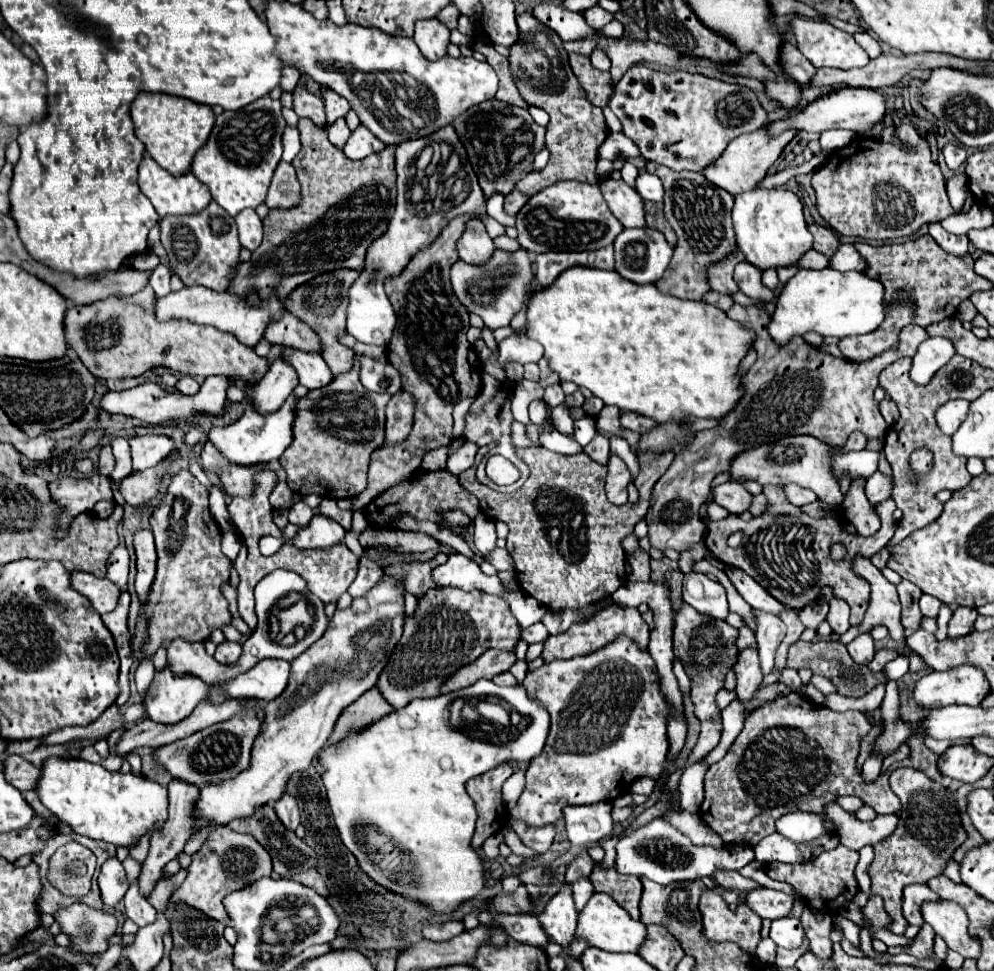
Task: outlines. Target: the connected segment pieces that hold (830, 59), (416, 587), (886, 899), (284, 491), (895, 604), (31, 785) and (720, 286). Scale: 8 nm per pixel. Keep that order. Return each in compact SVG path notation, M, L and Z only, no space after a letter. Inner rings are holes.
M793 18L791 22L793 34L797 38L797 48L801 54L815 66L815 68L841 68L841 70L851 70L851 68L863 68L869 64L867 52L855 42L855 38L847 32L841 32L839 28L823 22L823 20L811 20L811 18Z
M439 554L431 562L397 562L393 566L385 566L383 570L393 570L393 574L401 574L401 570L409 570L409 574L405 574L405 588L415 598L423 598L429 590L439 586L433 580L431 572L433 572L433 568L437 568L437 566L441 566L445 562L447 562L447 556Z
M897 768L895 772L891 772L891 790L901 800L901 810L897 812L899 818L895 814L887 814L887 816L877 816L871 822L861 822L861 828L857 832L859 836L855 836L855 818L843 808L831 812L835 810L835 804L829 804L827 816L839 824L841 844L853 850L861 850L867 844L869 846L875 844L873 846L875 858L867 870L871 876L871 894L883 898L885 912L891 918L891 924L887 928L893 934L903 936L909 926L901 914L903 888L907 884L927 884L931 878L941 876L947 862L953 858L953 852L967 840L967 832L961 824L953 790L941 786L939 782L933 782L923 772L913 768Z
M271 460L265 466L269 466L269 470L277 470L277 476L279 476L279 484L275 486L275 490L271 494L271 506L275 510L291 508L297 502L297 494L293 490L289 490L289 486L287 486L287 474L285 474L283 466L279 464L279 460Z
M855 556L853 572L871 584L871 600L869 600L869 608L863 624L857 628L851 626L847 632L847 638L853 640L859 632L863 632L865 624L883 624L889 630L893 640L903 642L905 638L903 638L903 626L901 626L901 604L899 604L895 586L885 580L885 576L871 564L869 558Z
M9 756L5 760L5 778L19 792L35 790L39 776L41 776L41 770L37 768L37 772L35 772L35 766L31 762L27 762L23 756Z
M733 250L729 254L729 258L723 258L715 264L711 264L707 268L707 282L709 282L709 288L715 290L715 292L721 292L721 294L735 294L739 292L735 280L733 280L733 268L743 262L745 256L741 254L741 250Z

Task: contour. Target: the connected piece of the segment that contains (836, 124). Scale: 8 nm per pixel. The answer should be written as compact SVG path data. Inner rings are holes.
M843 86L835 92L819 96L815 102L811 102L805 110L793 114L789 120L777 120L769 124L769 134L781 134L781 130L795 128L799 132L825 132L833 128L851 130L861 138L869 136L869 130L885 116L885 96L879 90L869 88L849 88Z

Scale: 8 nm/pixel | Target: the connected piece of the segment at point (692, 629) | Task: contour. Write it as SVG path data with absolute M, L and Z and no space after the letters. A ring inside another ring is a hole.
M685 606L675 614L675 634L673 634L673 652L683 662L687 676L691 678L691 696L695 704L695 714L699 720L719 718L719 708L715 702L715 694L723 688L727 672L735 666L739 658L739 650L735 646L737 630L727 622L717 622L713 618L705 618L697 614L691 606ZM721 648L723 648L723 668L721 668ZM719 658L719 668L717 668Z

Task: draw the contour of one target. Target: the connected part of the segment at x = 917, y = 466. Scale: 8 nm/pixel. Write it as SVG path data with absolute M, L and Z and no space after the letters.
M915 450L911 456L911 468L915 474L927 474L931 470L931 462L933 462L933 454L929 454L929 450Z

